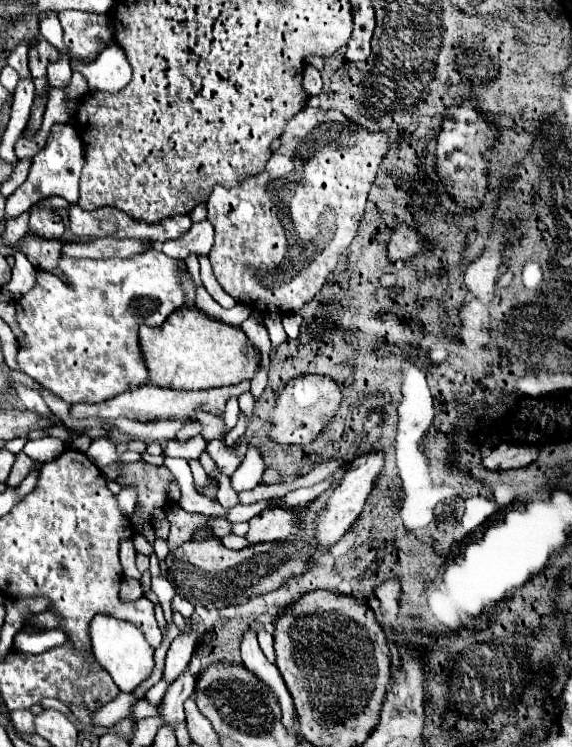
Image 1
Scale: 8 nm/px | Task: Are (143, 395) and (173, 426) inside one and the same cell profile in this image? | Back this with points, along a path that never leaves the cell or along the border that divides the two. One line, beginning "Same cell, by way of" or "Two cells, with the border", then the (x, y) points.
Two cells, with the border (107, 422), (108, 420), (118, 420), (118, 418), (126, 418), (126, 420), (138, 421), (144, 424), (155, 422), (158, 420), (173, 420), (186, 423)

